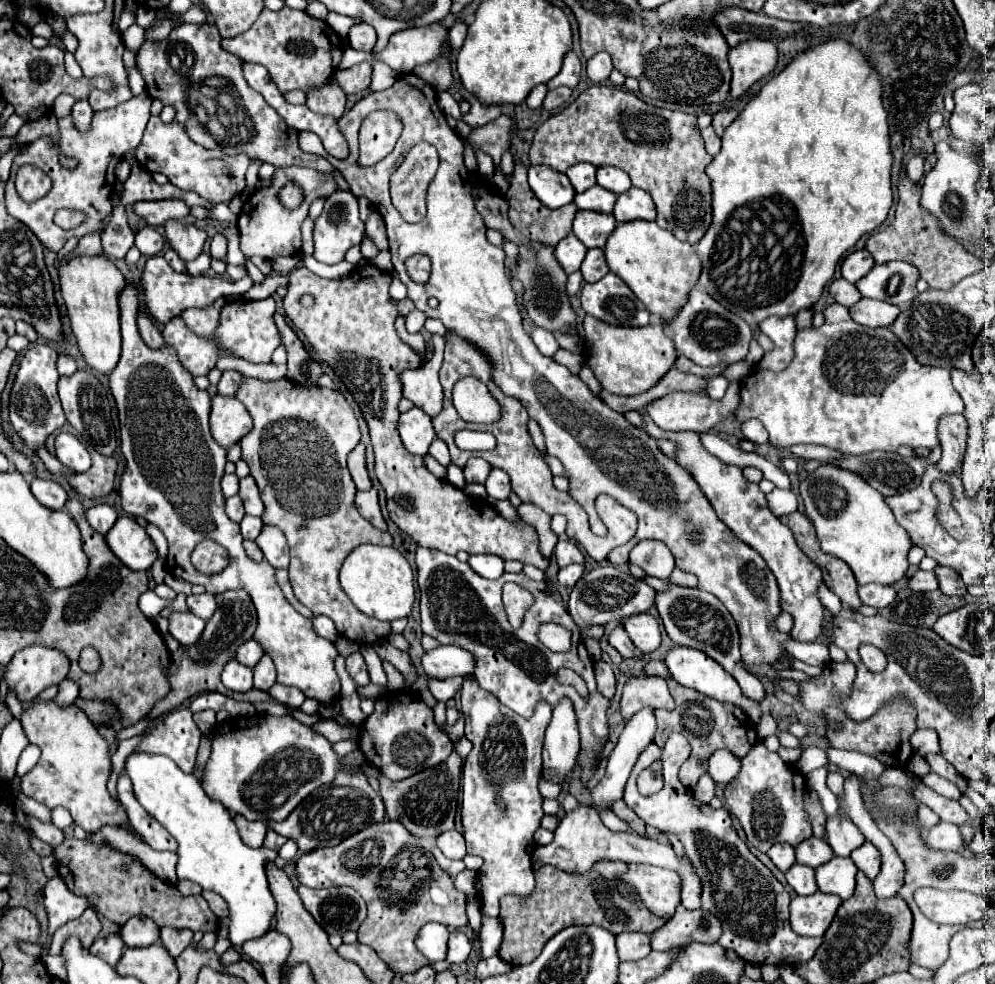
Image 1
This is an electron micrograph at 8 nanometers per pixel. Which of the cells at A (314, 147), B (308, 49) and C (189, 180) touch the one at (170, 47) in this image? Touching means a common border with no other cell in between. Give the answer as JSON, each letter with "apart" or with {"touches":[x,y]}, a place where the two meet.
{"A":{"touches":[309,152]},"B":{"touches":[230,52]},"C":{"touches":[198,143]}}

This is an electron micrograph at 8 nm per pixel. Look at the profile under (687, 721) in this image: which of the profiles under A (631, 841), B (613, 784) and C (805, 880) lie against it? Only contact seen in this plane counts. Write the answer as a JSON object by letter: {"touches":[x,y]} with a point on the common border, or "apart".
{"A":"apart","B":{"touches":[655,724]},"C":"apart"}

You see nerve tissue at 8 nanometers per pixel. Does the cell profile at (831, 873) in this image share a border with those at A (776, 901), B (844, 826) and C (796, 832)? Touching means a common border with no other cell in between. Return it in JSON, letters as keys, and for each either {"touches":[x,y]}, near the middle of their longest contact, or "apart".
{"A":"apart","B":{"touches":[842,856]},"C":"apart"}

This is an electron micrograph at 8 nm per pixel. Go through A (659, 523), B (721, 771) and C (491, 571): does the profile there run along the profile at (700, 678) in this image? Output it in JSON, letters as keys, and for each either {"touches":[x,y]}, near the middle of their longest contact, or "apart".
{"A":"apart","B":"apart","C":"apart"}

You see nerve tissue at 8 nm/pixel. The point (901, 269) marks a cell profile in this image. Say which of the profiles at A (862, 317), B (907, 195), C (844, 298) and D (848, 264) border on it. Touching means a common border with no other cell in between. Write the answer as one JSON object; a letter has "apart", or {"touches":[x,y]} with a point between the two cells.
{"A":{"touches":[881,300]},"B":{"touches":[902,260]},"C":{"touches":[858,290]},"D":{"touches":[865,274]}}

